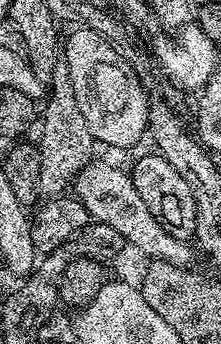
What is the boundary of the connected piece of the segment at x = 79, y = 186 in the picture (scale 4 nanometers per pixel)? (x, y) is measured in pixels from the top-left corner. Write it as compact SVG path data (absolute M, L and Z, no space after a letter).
M90 161L71 184L72 194L87 208L90 216L96 222L111 225L130 248L138 247L143 254L150 255L150 260L190 266L194 248L186 240L171 236L155 217L151 217L151 209L147 209L143 197L139 197L139 189L135 189L132 174L109 163L97 162Z

